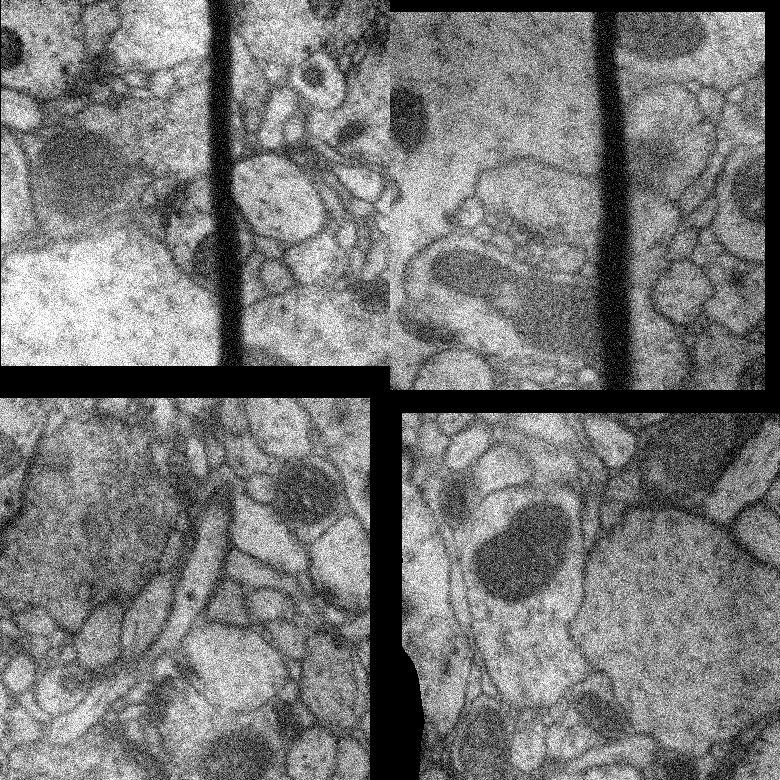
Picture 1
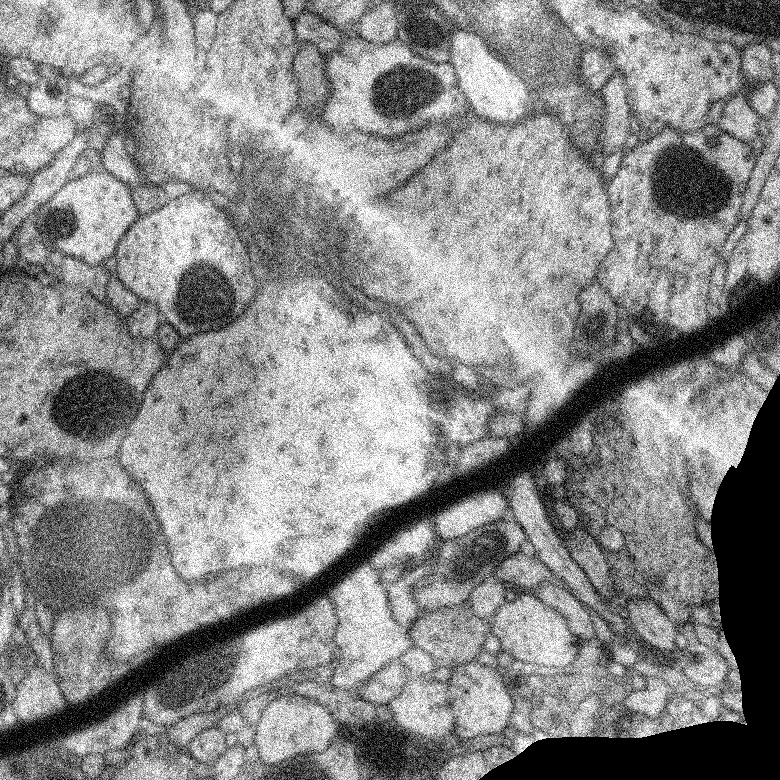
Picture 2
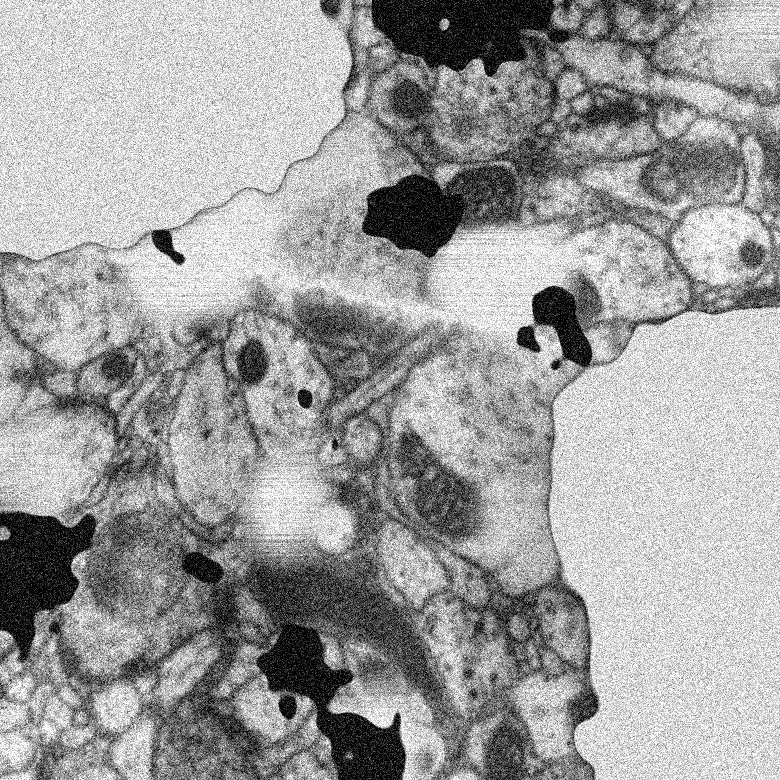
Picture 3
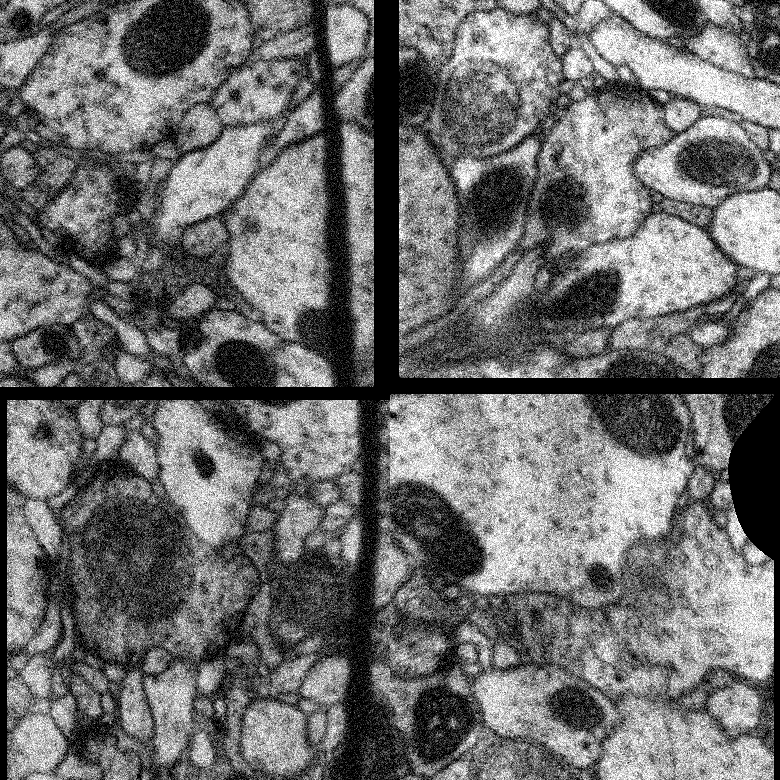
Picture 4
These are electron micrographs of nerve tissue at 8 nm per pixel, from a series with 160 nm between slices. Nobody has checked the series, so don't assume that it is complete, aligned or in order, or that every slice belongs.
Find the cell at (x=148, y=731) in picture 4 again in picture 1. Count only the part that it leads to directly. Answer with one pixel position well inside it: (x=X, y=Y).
(x=97, y=648)

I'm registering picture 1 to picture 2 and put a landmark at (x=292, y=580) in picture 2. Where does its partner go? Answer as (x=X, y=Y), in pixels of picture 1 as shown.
(x=489, y=186)

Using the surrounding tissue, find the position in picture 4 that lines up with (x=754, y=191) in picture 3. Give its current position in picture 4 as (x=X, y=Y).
(x=779, y=176)

